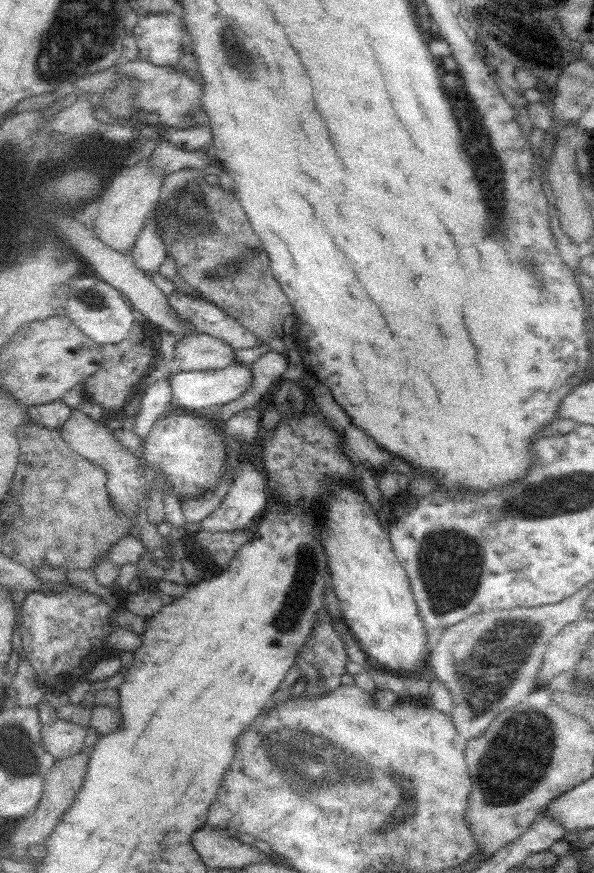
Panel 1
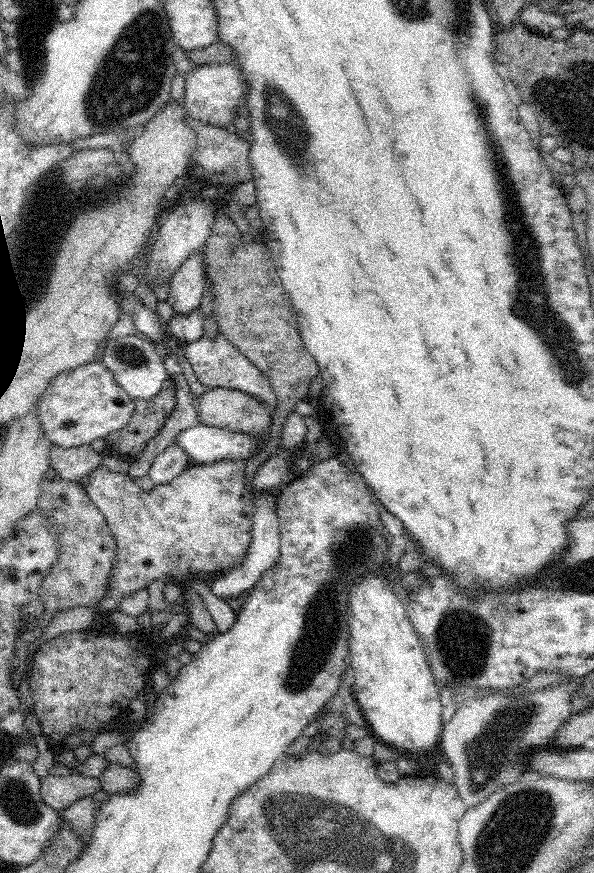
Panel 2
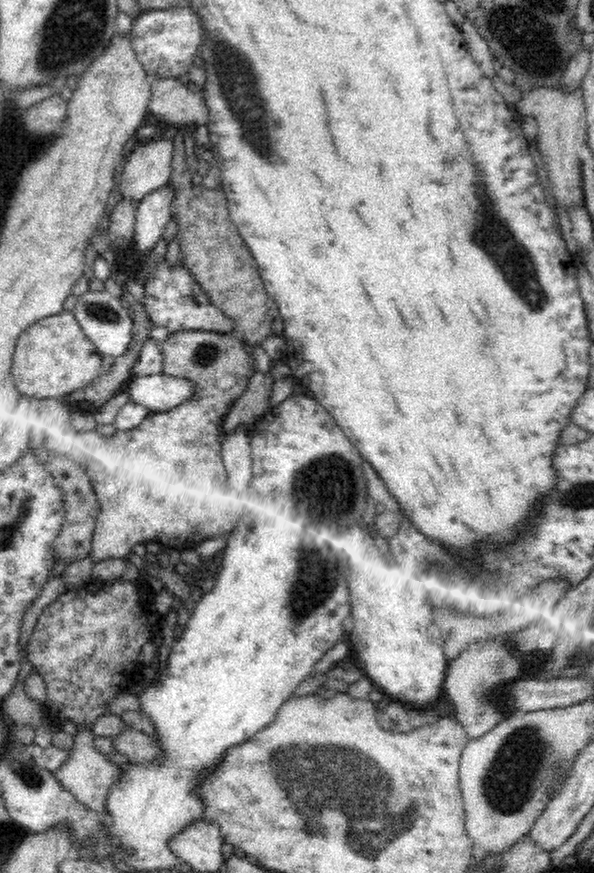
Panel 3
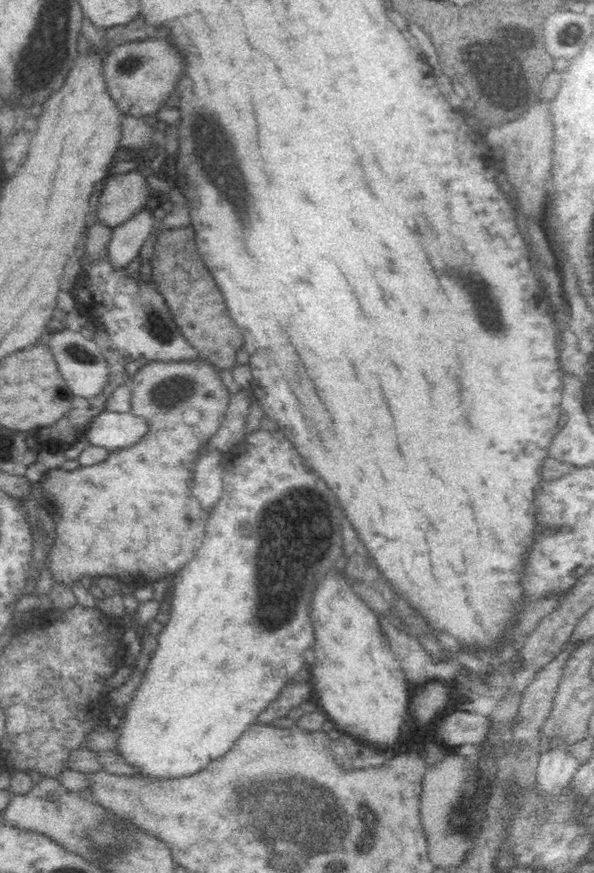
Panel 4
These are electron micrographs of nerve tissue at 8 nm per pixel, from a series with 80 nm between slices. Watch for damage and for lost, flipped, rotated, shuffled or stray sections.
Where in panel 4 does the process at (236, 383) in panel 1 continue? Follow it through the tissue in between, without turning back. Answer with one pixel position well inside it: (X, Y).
(114, 431)

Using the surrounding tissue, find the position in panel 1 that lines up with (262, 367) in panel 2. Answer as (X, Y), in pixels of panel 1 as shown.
(232, 310)

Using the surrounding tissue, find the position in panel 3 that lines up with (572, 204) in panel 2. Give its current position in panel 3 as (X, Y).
(524, 126)

